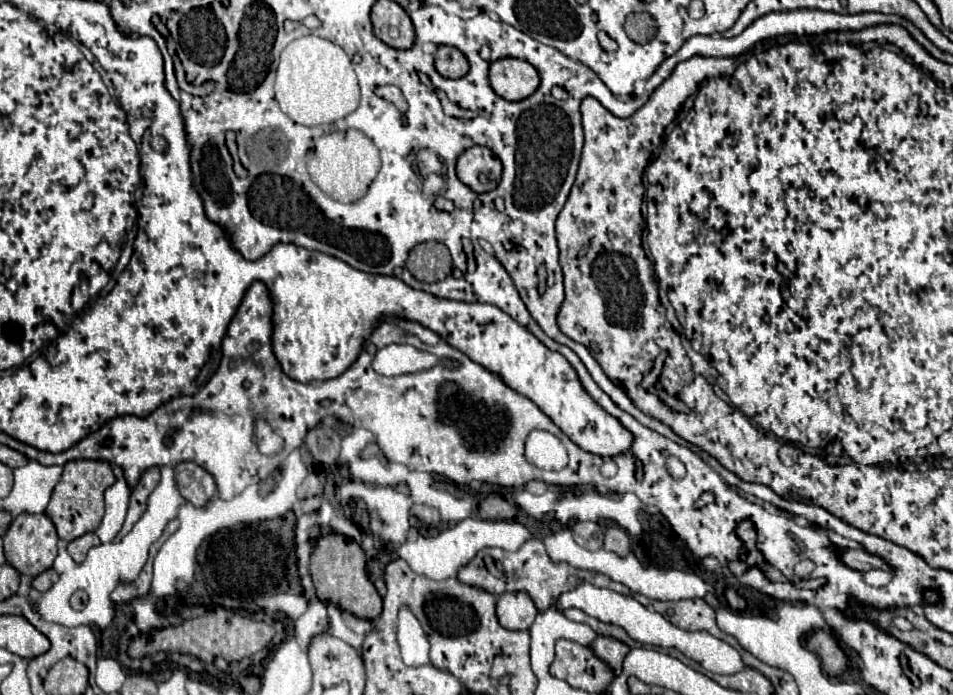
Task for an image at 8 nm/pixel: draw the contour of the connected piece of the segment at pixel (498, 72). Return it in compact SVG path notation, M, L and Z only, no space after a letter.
M503 58L491 64L491 88L505 100L525 100L541 84L539 72L527 60Z

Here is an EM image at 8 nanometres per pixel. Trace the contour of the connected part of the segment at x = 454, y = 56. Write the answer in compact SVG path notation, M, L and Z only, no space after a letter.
M439 46L435 50L435 68L445 78L463 78L469 72L469 62L455 46Z

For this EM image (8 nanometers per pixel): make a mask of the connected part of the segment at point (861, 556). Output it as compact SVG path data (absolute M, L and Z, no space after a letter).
M843 548L841 552L841 560L849 566L849 568L855 568L859 572L867 572L867 570L887 570L891 572L893 568L879 556L875 554L869 554L867 550L851 550L851 548Z

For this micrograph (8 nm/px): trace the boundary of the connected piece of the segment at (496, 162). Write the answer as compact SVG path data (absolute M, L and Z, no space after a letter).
M471 146L457 160L459 180L477 194L495 190L501 180L501 170L501 160L485 146Z

